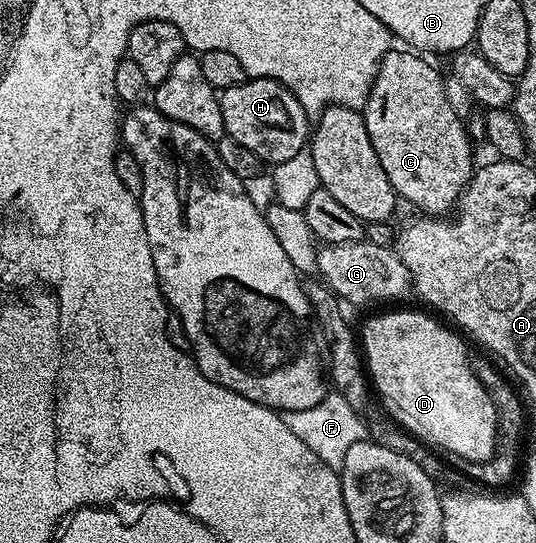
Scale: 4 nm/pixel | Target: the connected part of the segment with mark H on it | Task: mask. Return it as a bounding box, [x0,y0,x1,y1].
[220,78,312,165]

